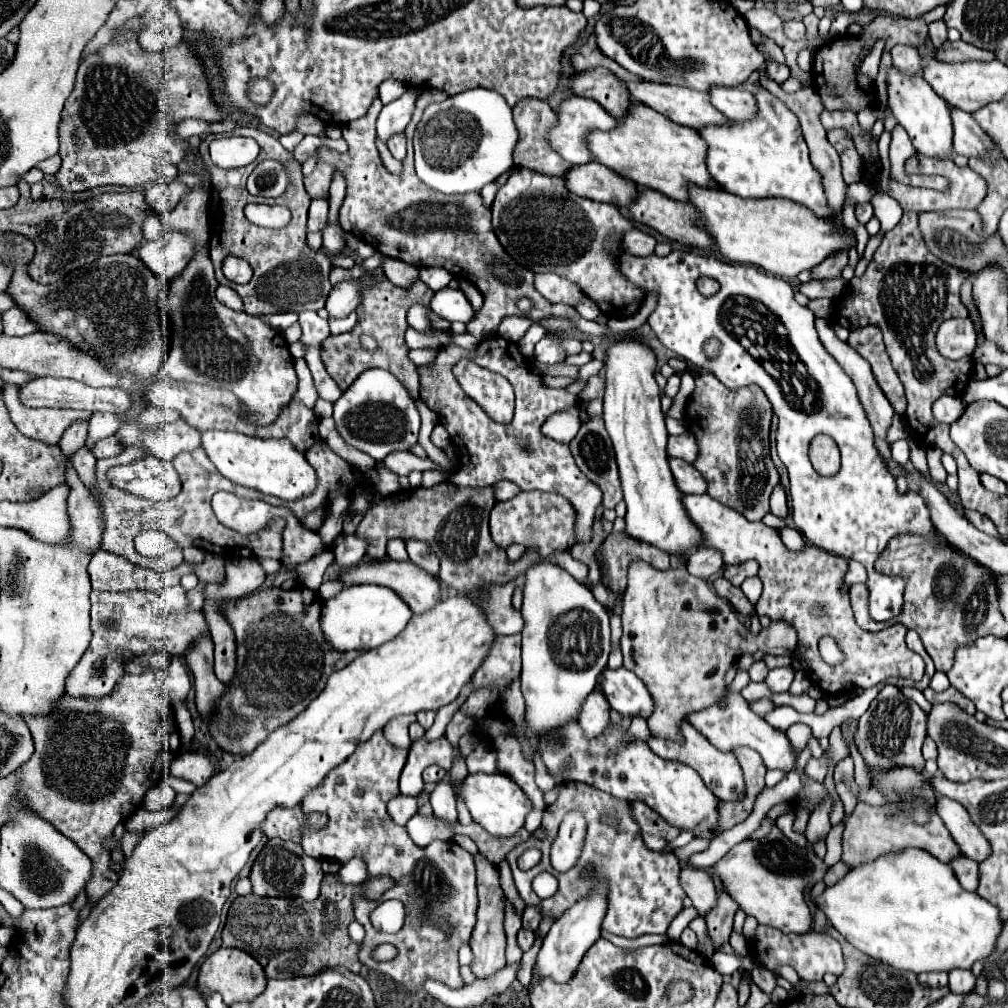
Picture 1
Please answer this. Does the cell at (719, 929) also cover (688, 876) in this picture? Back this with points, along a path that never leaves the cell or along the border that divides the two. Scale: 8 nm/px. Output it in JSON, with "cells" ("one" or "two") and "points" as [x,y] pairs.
{"cells":"two","points":[[705,918],[708,916],[710,912],[712,912],[714,908],[716,908],[718,903],[718,890],[720,888]]}

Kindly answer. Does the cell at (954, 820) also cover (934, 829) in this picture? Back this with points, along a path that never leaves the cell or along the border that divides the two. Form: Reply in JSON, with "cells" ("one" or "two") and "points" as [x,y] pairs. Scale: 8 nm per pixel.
{"cells":"two","points":[[933,809],[943,820],[953,841],[959,846],[960,854]]}

